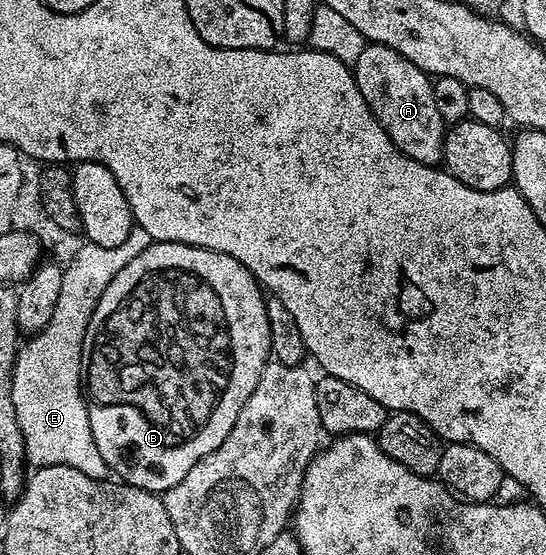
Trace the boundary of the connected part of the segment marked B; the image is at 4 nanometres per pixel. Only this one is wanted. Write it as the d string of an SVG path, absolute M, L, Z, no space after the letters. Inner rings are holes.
M153 241L146 250L138 253L138 257L134 257L134 261L130 261L130 265L126 265L126 269L114 277L114 281L110 281L110 285L106 285L106 293L102 293L82 341L80 370L82 390L88 404L90 433L94 433L94 445L98 445L98 453L102 453L102 461L106 461L109 472L131 487L153 493L163 493L178 485L178 481L182 481L182 477L194 469L198 460L206 457L206 453L214 453L214 449L218 449L218 445L230 437L230 429L234 429L234 421L238 421L242 405L250 401L250 393L254 393L264 366L269 362L270 321L266 317L266 295L247 267L226 253L205 247Z

